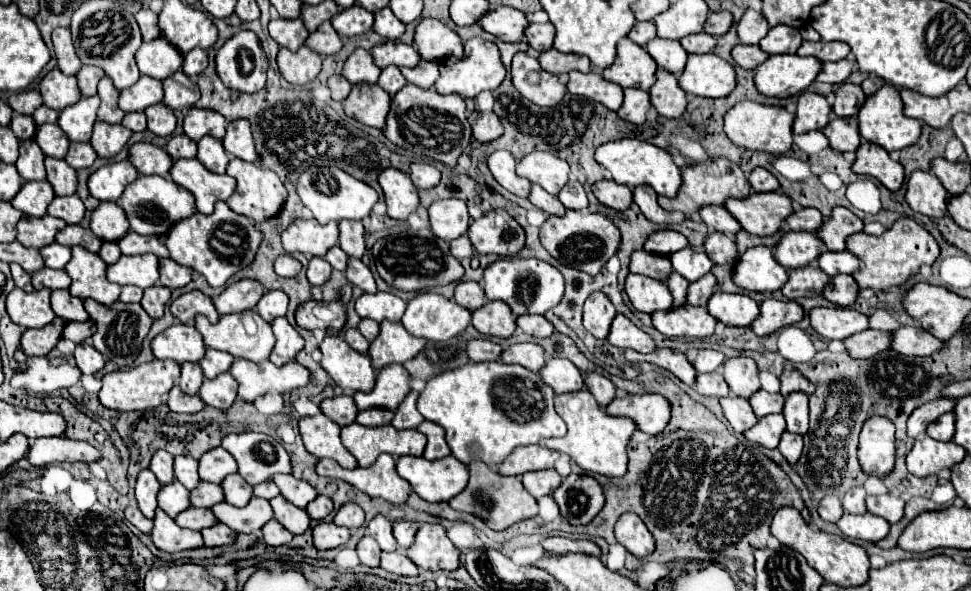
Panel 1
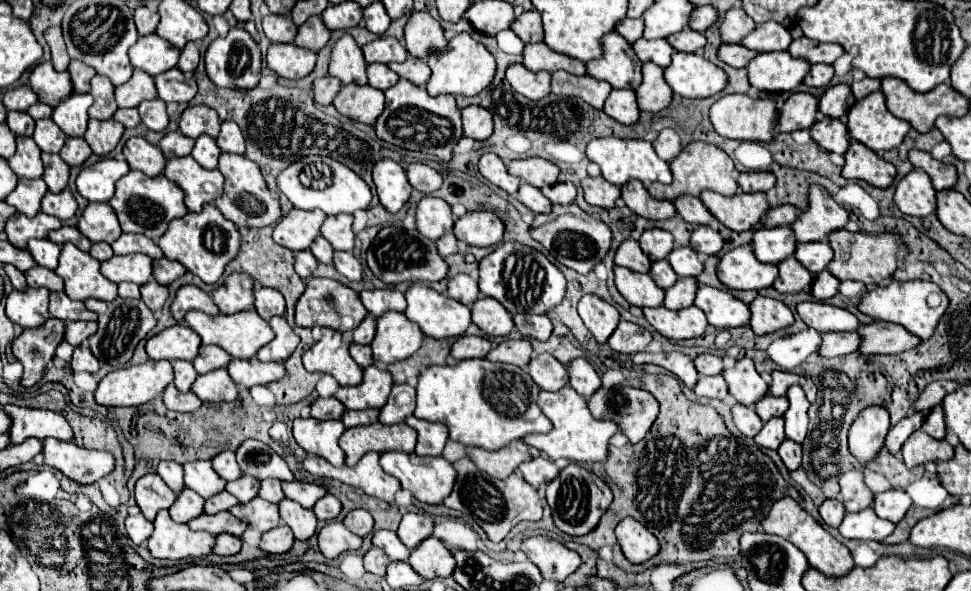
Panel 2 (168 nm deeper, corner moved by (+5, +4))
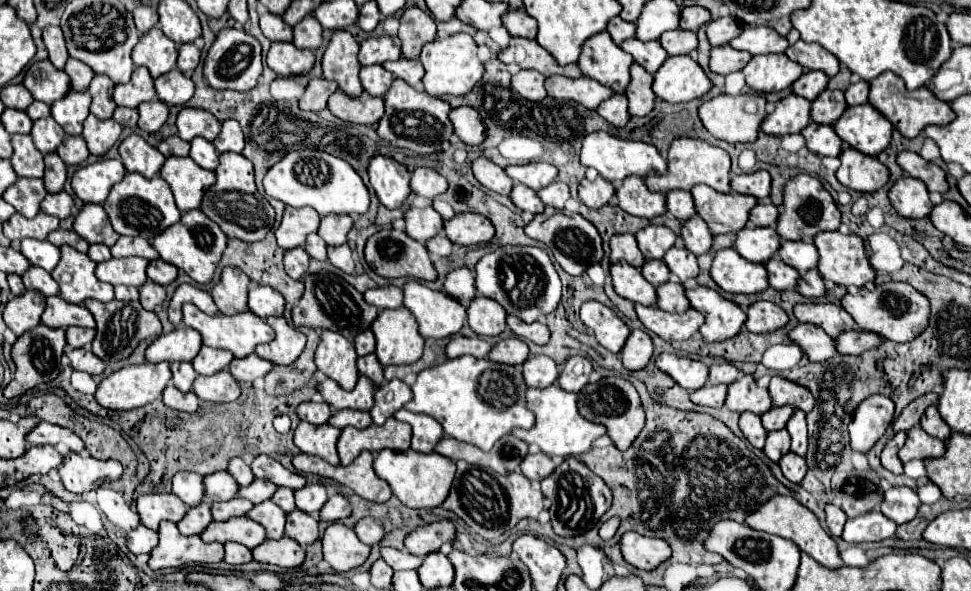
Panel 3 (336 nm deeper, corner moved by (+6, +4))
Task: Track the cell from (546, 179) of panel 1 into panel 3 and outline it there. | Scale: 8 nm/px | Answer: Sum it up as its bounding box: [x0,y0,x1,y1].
[505,162,557,190]

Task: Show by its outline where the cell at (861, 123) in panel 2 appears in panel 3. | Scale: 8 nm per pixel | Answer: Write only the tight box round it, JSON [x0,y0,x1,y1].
[833,104,893,156]

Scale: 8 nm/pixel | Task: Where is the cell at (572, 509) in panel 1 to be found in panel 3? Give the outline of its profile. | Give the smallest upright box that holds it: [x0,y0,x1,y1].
[541,458,611,536]

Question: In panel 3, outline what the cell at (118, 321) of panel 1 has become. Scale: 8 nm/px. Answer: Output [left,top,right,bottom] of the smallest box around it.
[85,300,161,362]

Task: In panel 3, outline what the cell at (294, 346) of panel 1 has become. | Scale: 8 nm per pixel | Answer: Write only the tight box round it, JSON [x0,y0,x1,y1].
[255,316,307,366]

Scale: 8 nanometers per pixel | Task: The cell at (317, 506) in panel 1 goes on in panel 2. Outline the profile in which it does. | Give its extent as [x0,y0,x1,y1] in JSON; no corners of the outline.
[314,494,342,520]

